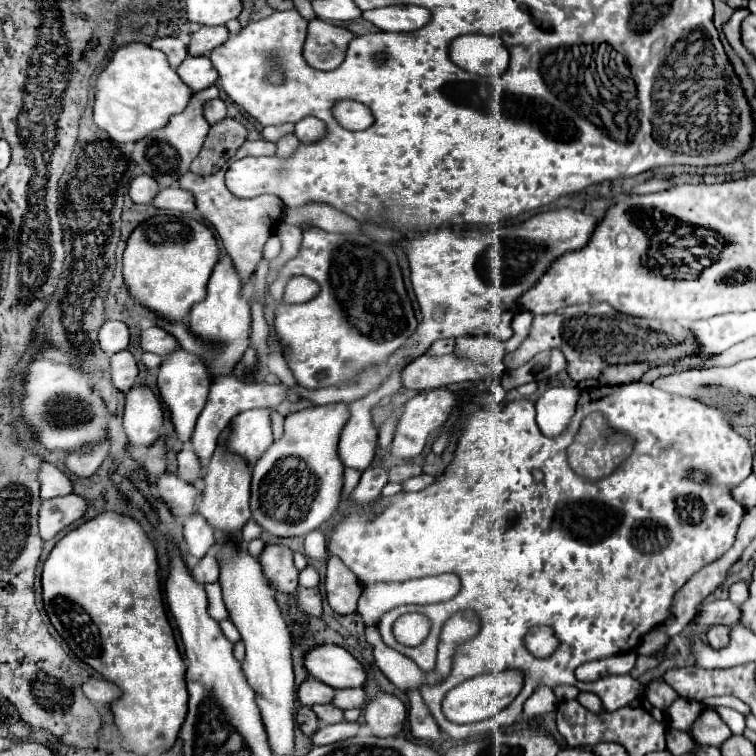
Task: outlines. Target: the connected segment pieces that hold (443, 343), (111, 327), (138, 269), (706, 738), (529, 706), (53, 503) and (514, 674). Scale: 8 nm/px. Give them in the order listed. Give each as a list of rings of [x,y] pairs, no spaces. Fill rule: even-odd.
[[[438,339],[430,345],[430,349],[426,351],[426,355],[434,355],[434,357],[440,357],[440,355],[448,355],[450,351],[454,351],[454,339]]]
[[[106,321],[100,327],[100,335],[98,335],[98,343],[102,347],[102,351],[106,355],[114,355],[118,351],[124,351],[130,343],[130,331],[126,327],[126,323],[122,321]]]
[[[160,213],[138,225],[124,249],[124,281],[130,295],[164,319],[184,321],[190,307],[206,297],[208,277],[218,261],[218,243],[202,221],[184,213]]]
[[[706,709],[706,711],[702,711],[702,715],[698,717],[698,723],[694,725],[692,735],[694,735],[694,739],[696,739],[700,745],[716,745],[716,747],[720,747],[726,739],[732,737],[732,731],[730,731],[728,725],[718,717],[718,713]]]
[[[538,685],[536,691],[530,695],[530,699],[524,703],[524,721],[530,721],[546,711],[554,711],[556,705],[558,705],[558,699],[552,693],[552,689],[546,685]]]
[[[74,493],[42,501],[38,511],[38,531],[44,541],[52,539],[58,531],[72,525],[86,511],[86,501]]]
[[[504,671],[504,673],[486,673],[478,675],[470,681],[464,681],[456,685],[450,693],[444,697],[444,715],[454,723],[474,723],[484,721],[492,715],[496,715],[500,709],[508,707],[518,691],[522,689],[522,675],[518,671]]]

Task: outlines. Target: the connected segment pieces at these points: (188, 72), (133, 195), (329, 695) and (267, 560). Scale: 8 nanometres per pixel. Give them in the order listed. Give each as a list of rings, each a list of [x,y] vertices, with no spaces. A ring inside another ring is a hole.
[[[188,57],[182,61],[182,65],[176,69],[176,73],[182,77],[182,81],[194,93],[214,85],[216,83],[214,75],[218,75],[208,57]]]
[[[140,175],[130,183],[130,199],[134,203],[150,203],[160,191],[160,185],[148,177],[148,175]]]
[[[310,677],[306,679],[300,687],[298,687],[298,699],[302,705],[310,707],[310,705],[316,705],[316,703],[332,703],[336,695],[336,689]]]
[[[266,545],[260,553],[260,563],[274,589],[292,593],[298,587],[298,569],[292,563],[292,551],[286,545]]]

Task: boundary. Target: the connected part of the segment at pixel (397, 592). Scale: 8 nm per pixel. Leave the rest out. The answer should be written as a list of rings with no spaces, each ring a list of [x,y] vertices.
[[[435,575],[424,577],[419,580],[413,579],[403,583],[374,583],[372,587],[364,587],[364,593],[360,595],[358,601],[358,613],[362,615],[366,625],[378,625],[380,617],[390,611],[392,607],[398,605],[406,605],[406,603],[420,603],[424,599],[424,603],[436,603],[436,601],[448,601],[452,599],[460,589],[460,579],[456,575]]]

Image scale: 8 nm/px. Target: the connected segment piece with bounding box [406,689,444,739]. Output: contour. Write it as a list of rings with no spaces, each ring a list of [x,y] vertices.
[[[406,691],[410,699],[410,713],[408,713],[408,723],[410,731],[418,739],[444,739],[440,727],[434,723],[434,717],[430,715],[430,709],[420,697],[420,691]]]

